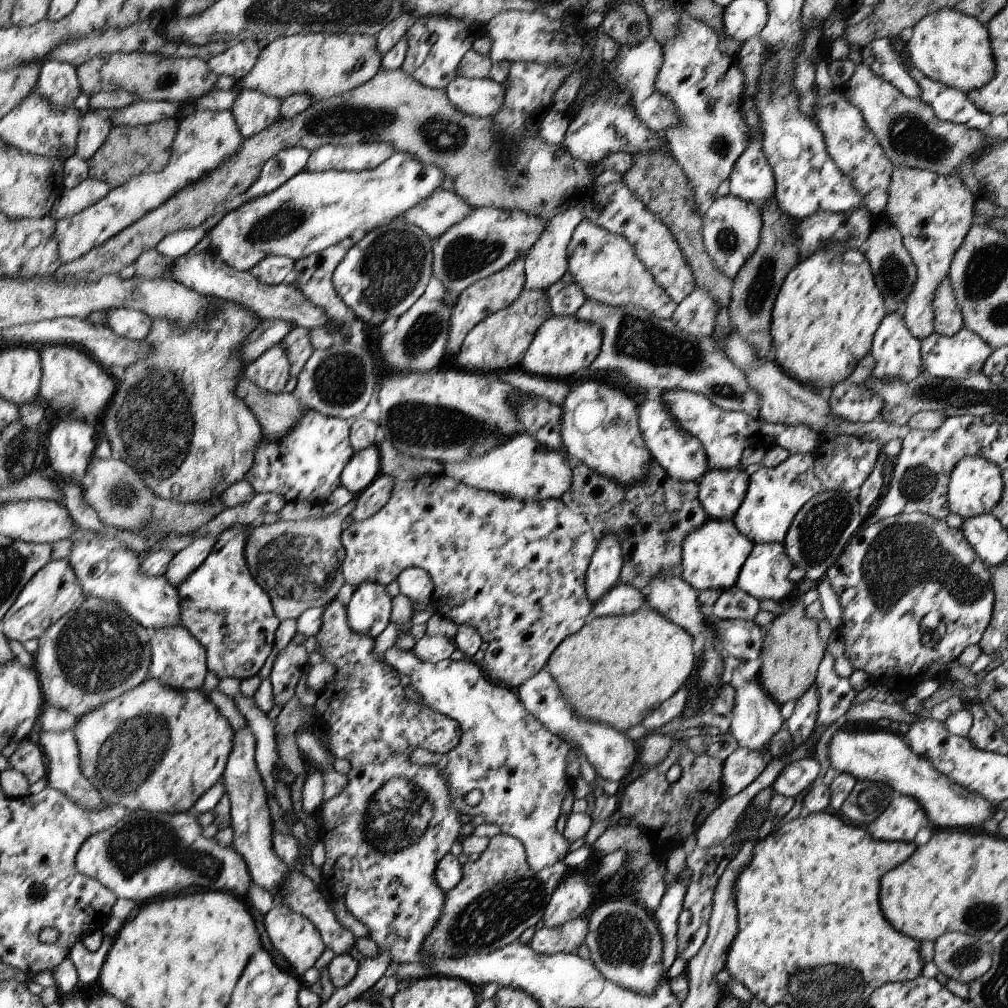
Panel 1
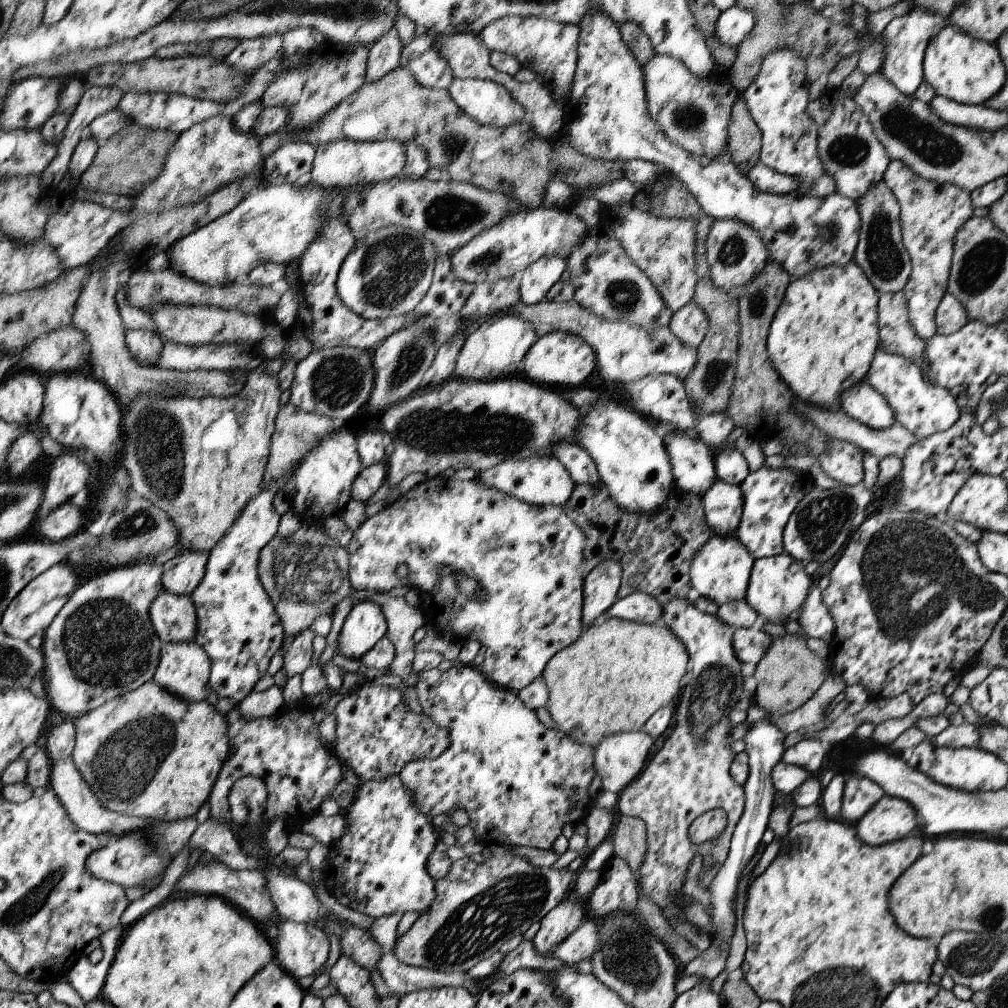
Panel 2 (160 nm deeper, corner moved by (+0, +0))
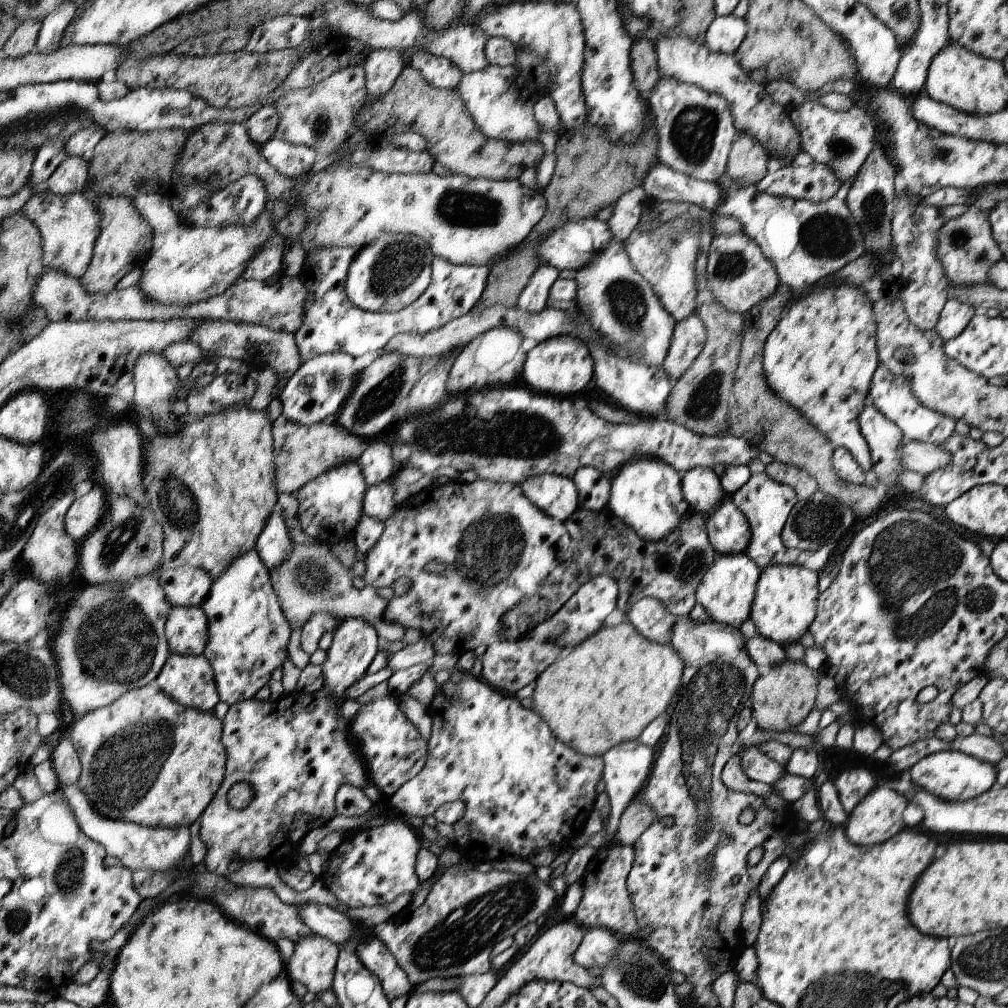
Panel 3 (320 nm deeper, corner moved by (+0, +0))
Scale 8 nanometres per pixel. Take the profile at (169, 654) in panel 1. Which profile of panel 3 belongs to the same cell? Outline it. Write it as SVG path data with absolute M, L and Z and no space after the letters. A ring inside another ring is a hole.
M172 653L171 657L167 658L166 666L154 682L172 700L185 707L192 707L201 711L214 711L214 706L221 700L215 682L214 668L203 654L179 655Z

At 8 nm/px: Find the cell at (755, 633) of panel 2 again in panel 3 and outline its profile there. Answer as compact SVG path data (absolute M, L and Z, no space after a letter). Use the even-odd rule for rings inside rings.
M757 634L751 639L747 639L746 648L752 660L759 667L760 675L766 676L773 666L783 663L787 658L782 645Z

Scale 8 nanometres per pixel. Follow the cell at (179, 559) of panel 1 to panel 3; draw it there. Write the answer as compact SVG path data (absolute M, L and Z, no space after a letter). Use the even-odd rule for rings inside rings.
M188 565L159 571L157 574L172 607L200 607L213 585L207 571Z

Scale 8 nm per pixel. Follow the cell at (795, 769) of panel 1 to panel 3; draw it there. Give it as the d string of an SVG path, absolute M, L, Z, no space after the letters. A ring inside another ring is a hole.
M752 745L739 754L744 774L751 780L773 785L785 772L785 768L772 760L759 747Z

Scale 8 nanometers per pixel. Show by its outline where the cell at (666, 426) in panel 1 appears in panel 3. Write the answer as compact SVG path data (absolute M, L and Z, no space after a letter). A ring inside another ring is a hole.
M696 467L683 475L683 493L690 508L703 516L708 516L719 508L726 492L722 478L708 467Z

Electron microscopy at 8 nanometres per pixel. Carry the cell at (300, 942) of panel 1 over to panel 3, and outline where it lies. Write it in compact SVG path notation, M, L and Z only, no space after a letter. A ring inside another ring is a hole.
M310 934L295 946L288 974L317 996L333 985L340 948L329 939Z

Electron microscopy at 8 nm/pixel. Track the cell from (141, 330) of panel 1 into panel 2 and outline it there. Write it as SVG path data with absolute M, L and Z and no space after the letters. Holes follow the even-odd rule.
M144 329L126 331L126 343L131 356L142 366L155 366L163 352L164 340L154 332Z

